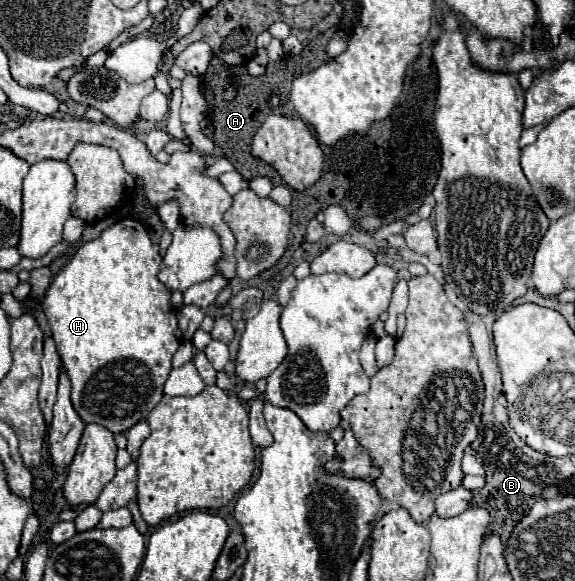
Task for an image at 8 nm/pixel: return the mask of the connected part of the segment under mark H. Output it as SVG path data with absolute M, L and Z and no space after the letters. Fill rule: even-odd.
M127 216L105 228L99 238L83 242L53 276L45 292L43 312L73 386L71 402L85 424L103 424L113 434L127 432L133 424L145 420L163 396L171 358L181 342L181 330L171 304L171 290L157 278L159 266L159 246L151 242L143 222Z

